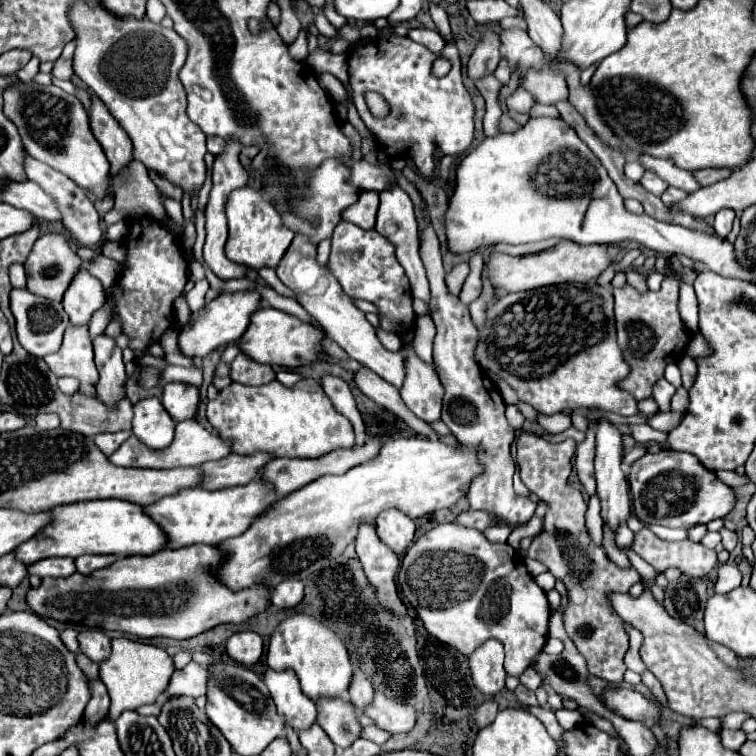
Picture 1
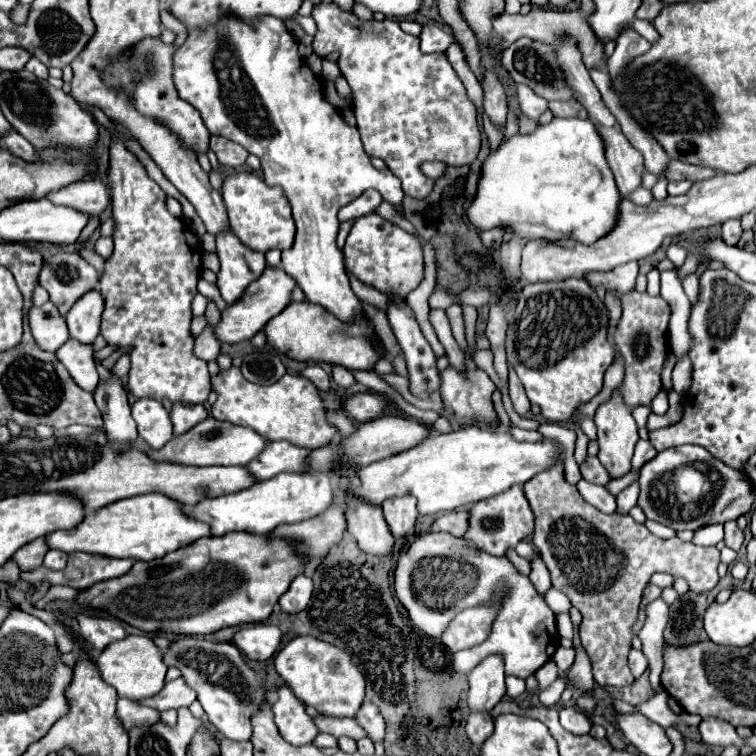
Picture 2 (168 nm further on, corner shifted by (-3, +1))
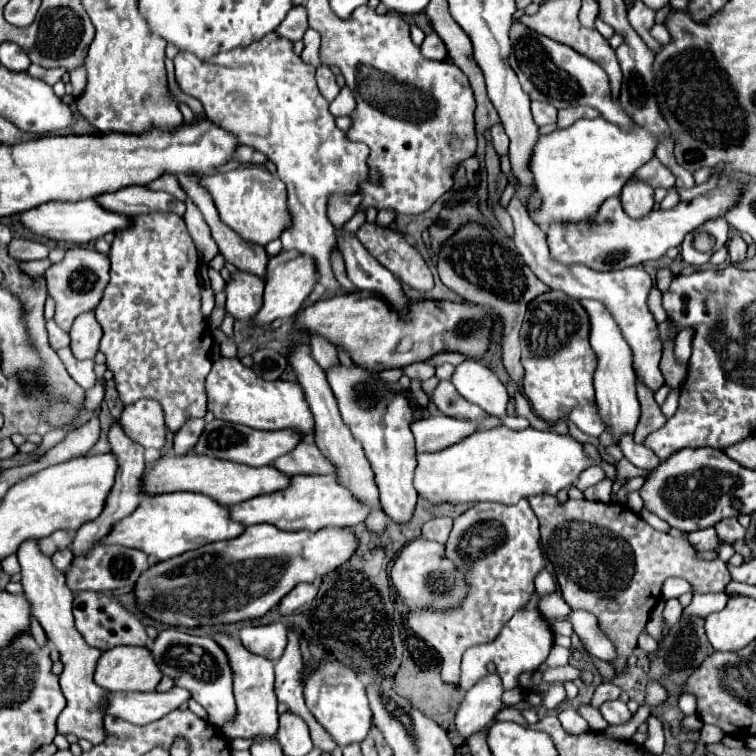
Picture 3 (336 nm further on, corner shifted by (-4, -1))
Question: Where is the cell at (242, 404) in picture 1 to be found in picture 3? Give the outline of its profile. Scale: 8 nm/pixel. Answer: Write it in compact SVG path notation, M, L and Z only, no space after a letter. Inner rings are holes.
M221 357L217 363L213 363L205 387L209 397L207 407L215 413L217 419L257 427L261 431L293 429L301 433L301 437L313 437L313 413L309 411L309 405L305 403L305 395L297 381L263 381L251 375L251 369L241 365L239 359Z

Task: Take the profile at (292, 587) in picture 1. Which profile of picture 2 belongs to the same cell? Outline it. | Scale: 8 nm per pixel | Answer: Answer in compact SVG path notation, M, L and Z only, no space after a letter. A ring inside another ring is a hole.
M300 575L292 581L290 589L284 593L284 597L280 597L280 609L284 613L298 613L302 611L312 595L312 579L306 575Z

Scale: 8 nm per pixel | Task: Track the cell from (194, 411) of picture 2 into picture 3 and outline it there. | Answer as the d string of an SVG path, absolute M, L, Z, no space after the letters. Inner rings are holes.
M189 419L183 423L183 427L175 433L175 441L173 441L173 451L177 455L185 455L191 451L193 443L197 443L201 431L205 427L203 419Z

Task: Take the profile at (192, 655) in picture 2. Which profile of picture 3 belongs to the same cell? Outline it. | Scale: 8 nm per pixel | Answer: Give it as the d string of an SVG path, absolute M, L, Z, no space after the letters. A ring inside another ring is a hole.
M169 627L163 629L159 637L153 641L151 653L161 673L169 675L175 681L175 685L191 691L193 699L205 707L205 711L209 713L209 725L221 729L227 721L235 719L237 707L233 699L233 671L225 651L215 639L193 637L185 631L177 631L175 627Z

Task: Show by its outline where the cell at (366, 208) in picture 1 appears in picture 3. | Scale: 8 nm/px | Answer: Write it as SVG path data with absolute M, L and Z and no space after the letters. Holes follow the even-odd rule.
M333 195L333 199L329 199L329 221L335 227L343 227L359 209L363 197L357 195Z

